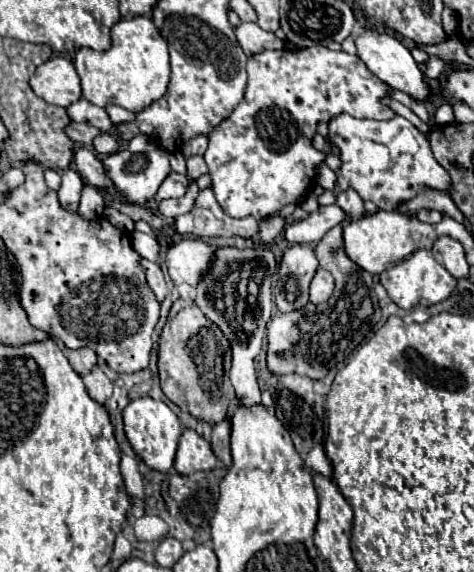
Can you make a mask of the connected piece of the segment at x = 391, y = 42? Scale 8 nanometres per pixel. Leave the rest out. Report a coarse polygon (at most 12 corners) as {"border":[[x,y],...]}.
{"border":[[370,25],[356,55],[392,89],[428,99],[432,87],[410,51]]}

